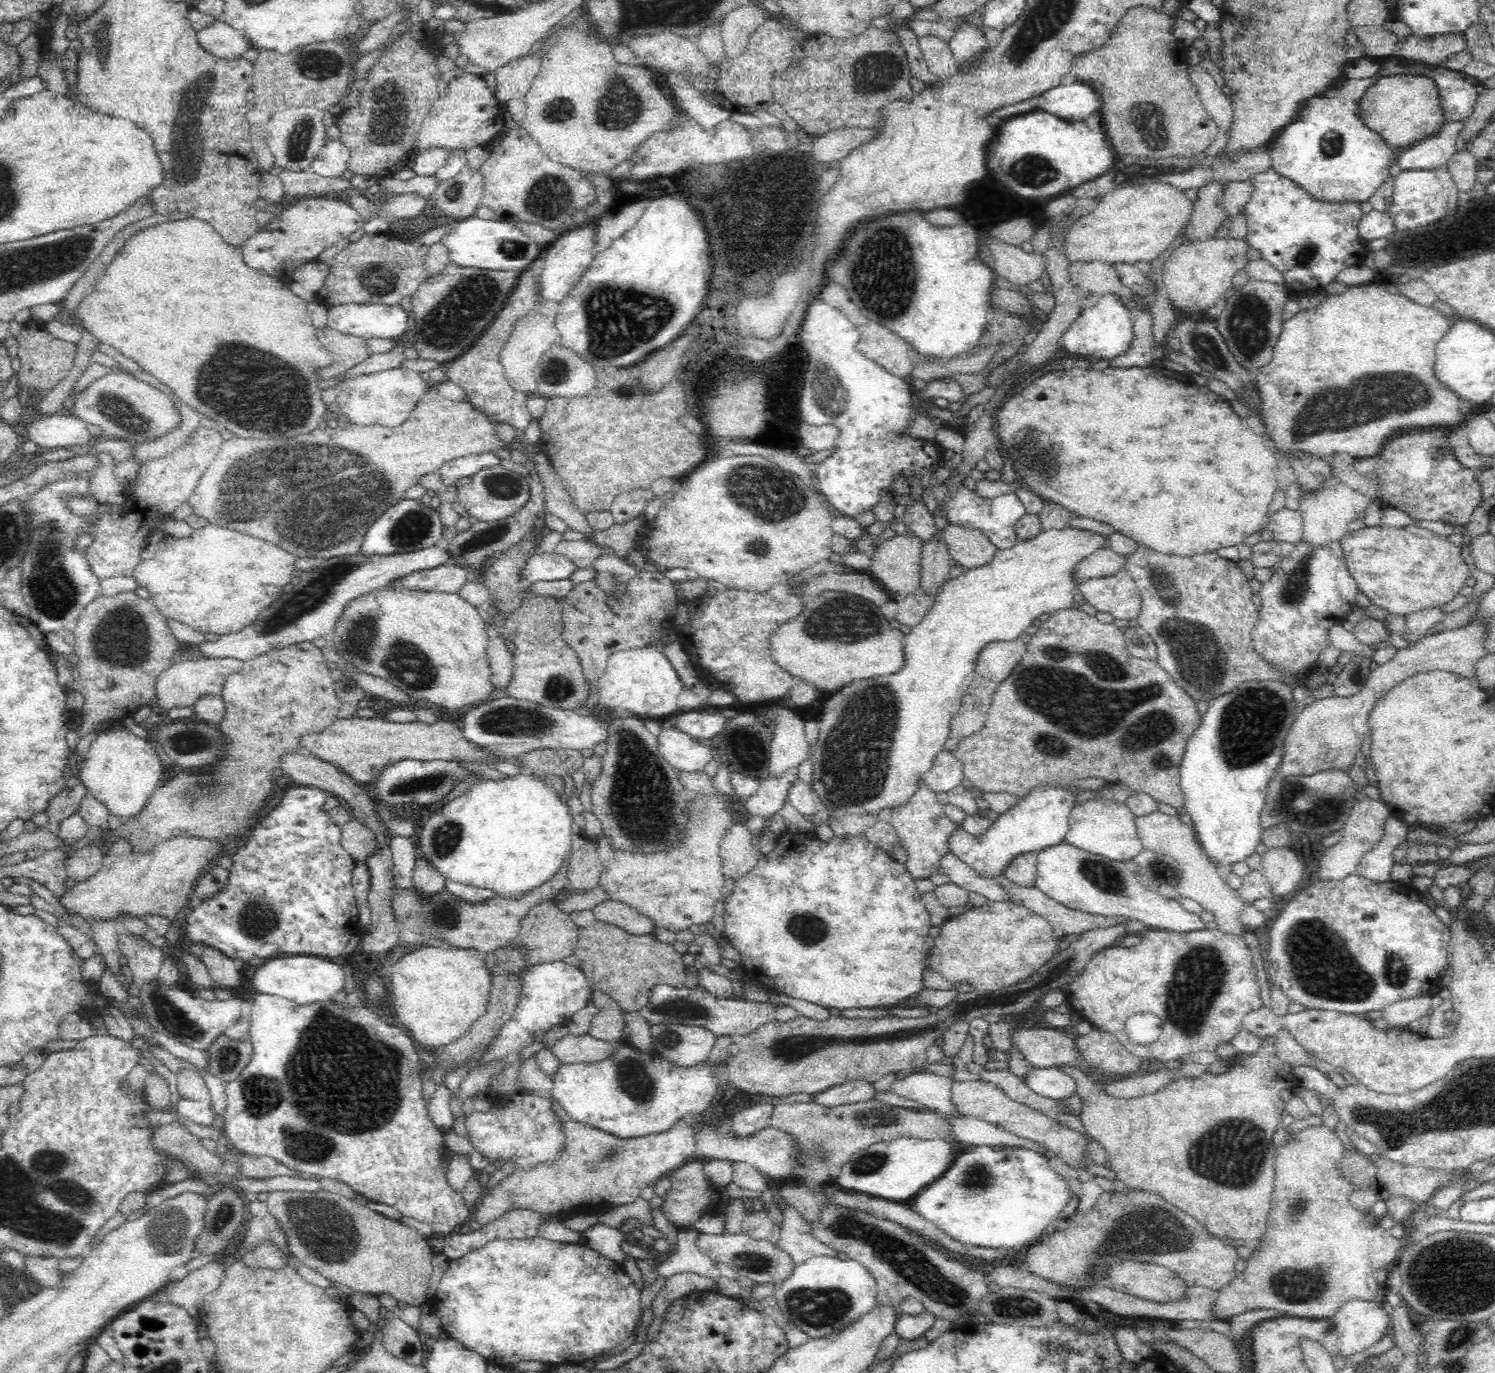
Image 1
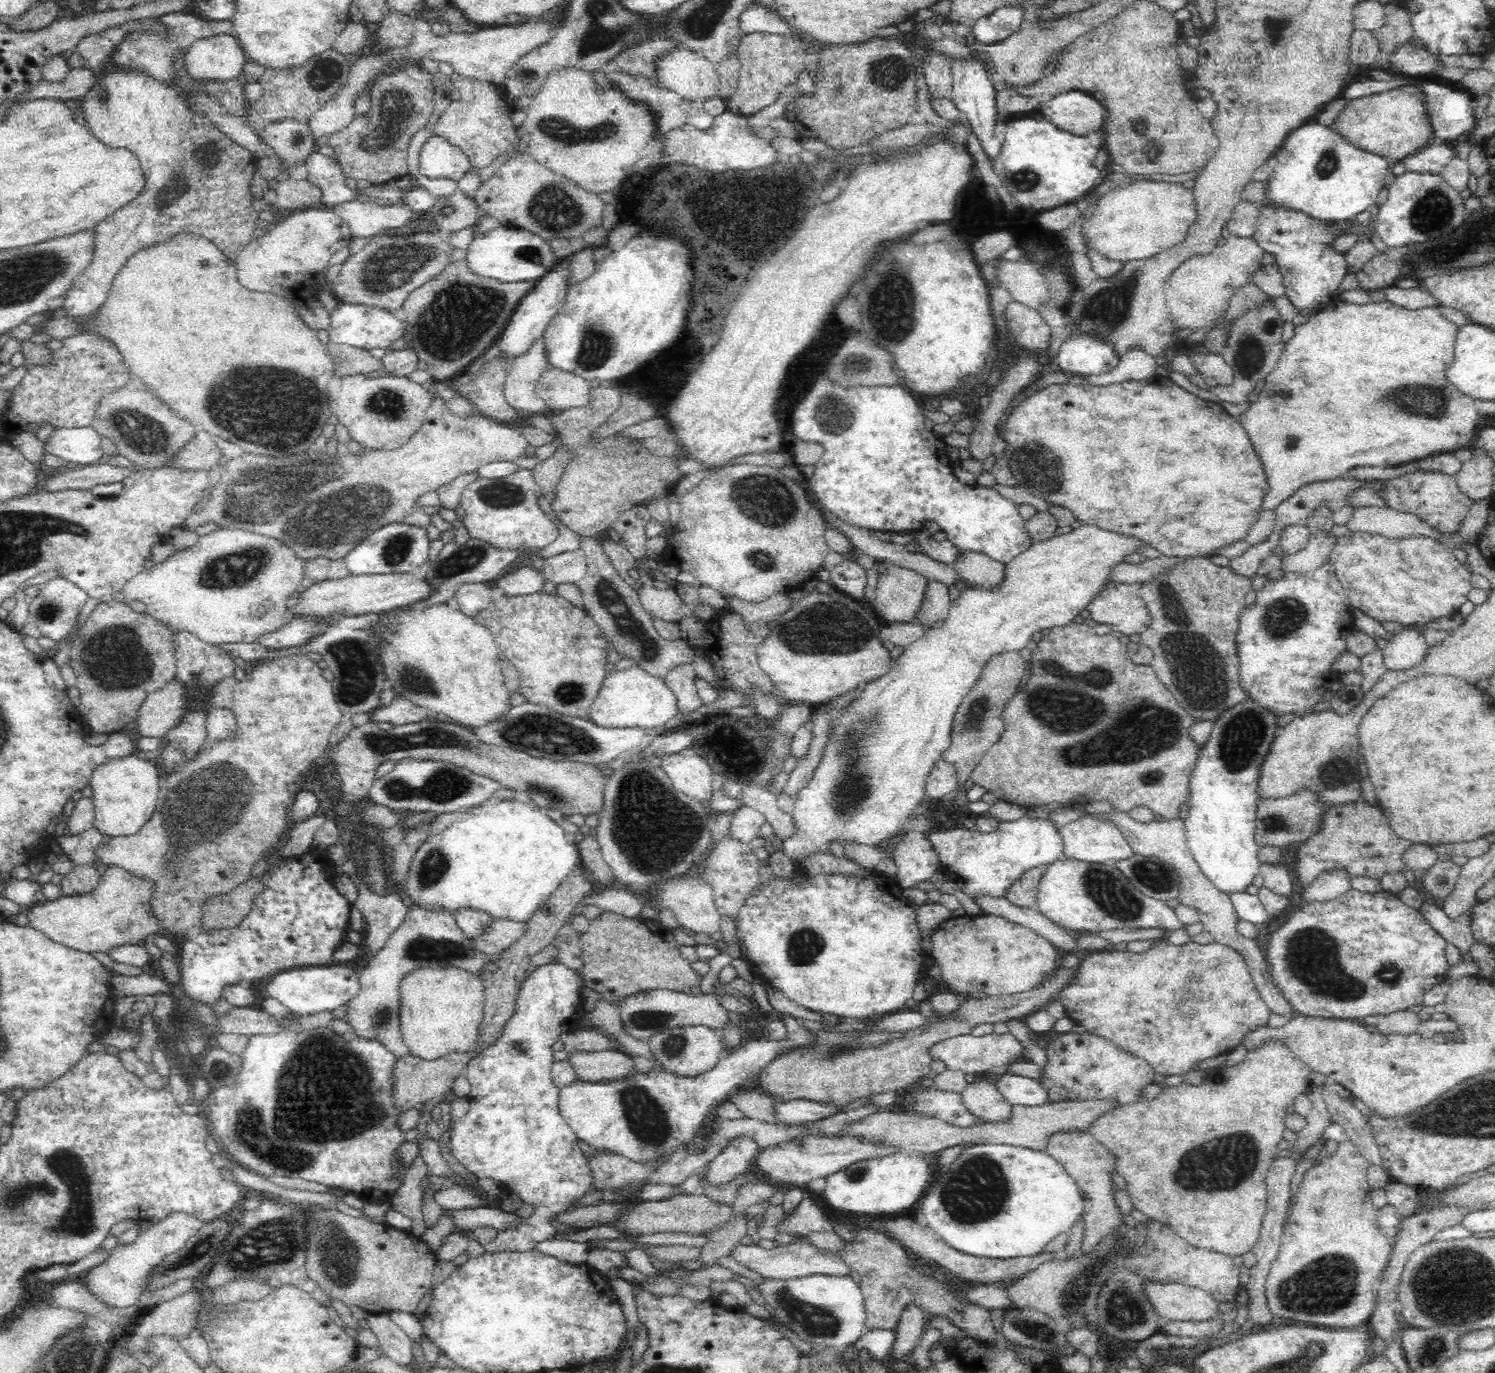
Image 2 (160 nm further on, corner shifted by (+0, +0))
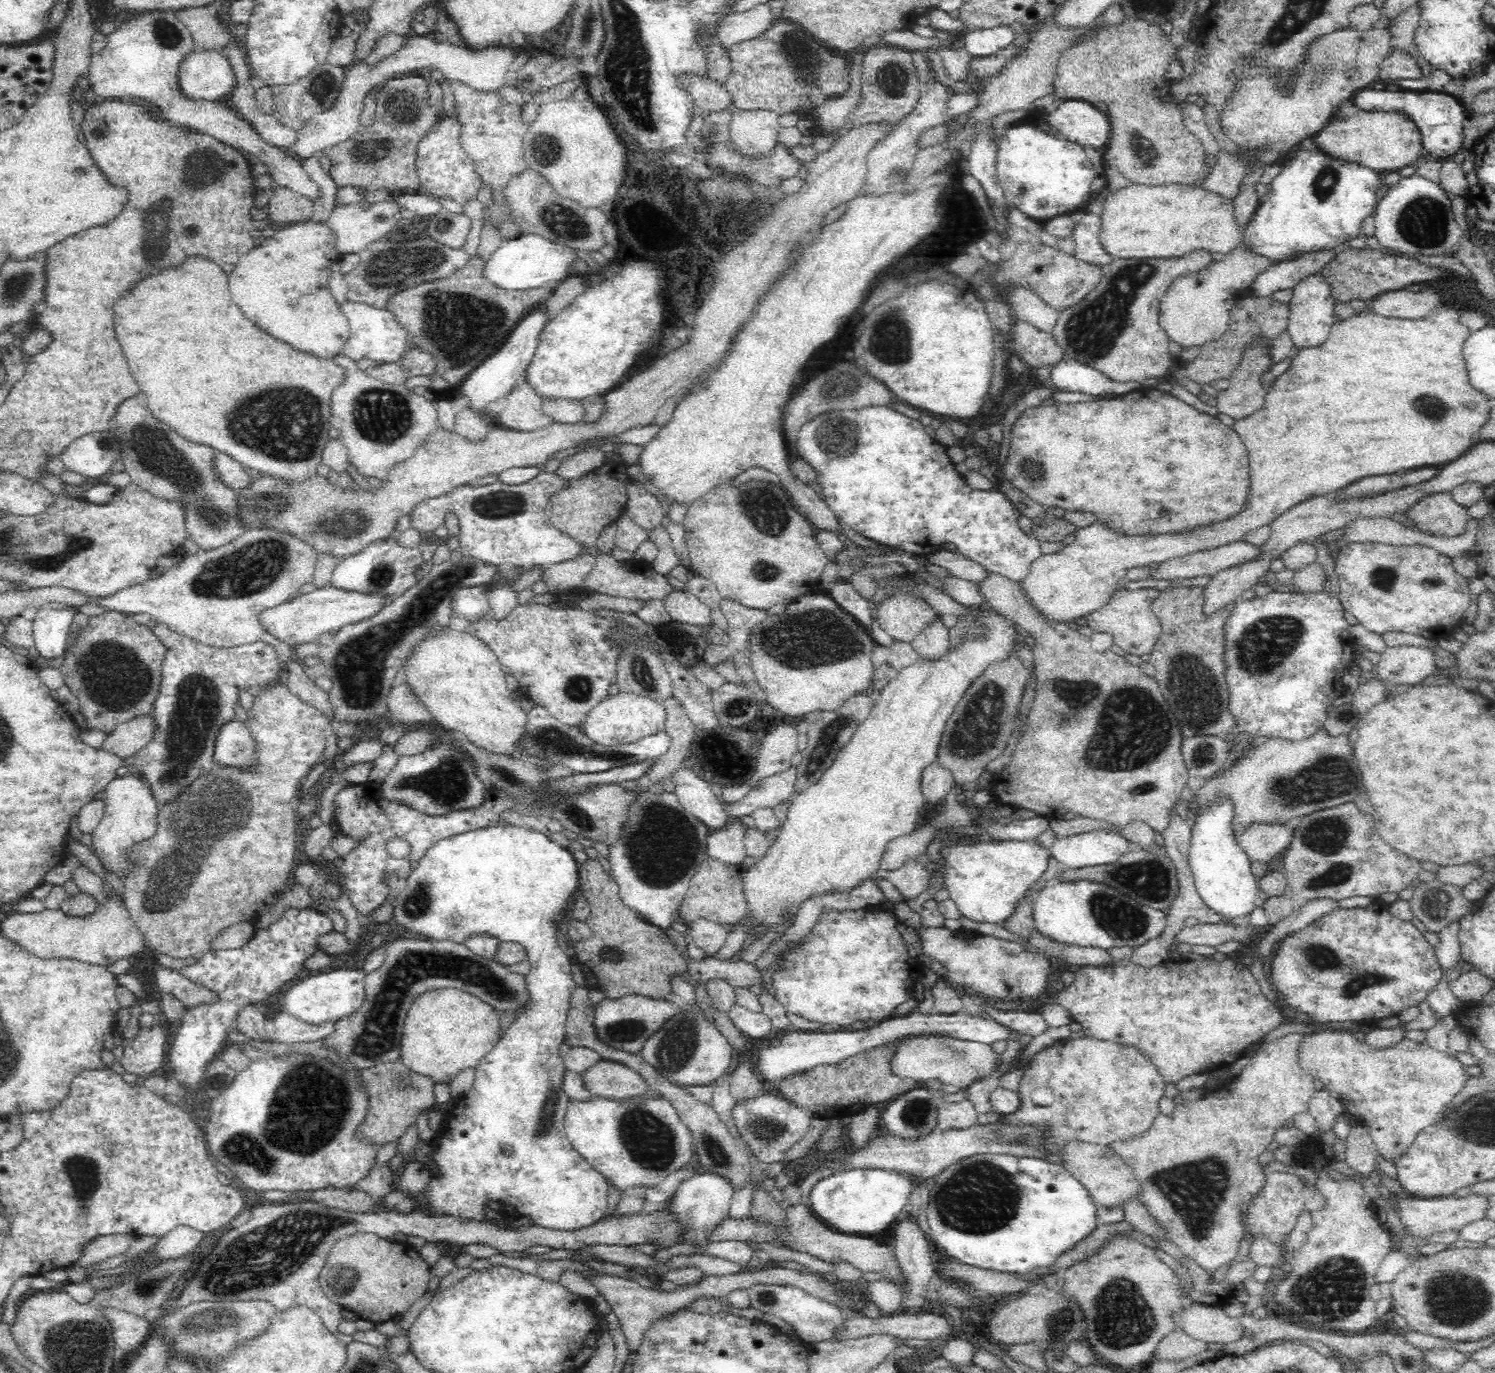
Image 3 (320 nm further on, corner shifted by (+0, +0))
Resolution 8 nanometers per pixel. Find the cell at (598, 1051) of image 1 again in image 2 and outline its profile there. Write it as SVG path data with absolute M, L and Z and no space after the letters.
M616 1048L572 1051L566 1059L577 1078L583 1081L607 1081L627 1075L632 1069L632 1056Z

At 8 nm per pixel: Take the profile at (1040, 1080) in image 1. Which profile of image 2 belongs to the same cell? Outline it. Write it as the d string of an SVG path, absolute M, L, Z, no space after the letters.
M1009 1072L1001 1073L994 1084L1010 1103L1024 1106L1040 1106L1050 1102L1050 1091L1044 1083L1036 1078L1014 1075Z

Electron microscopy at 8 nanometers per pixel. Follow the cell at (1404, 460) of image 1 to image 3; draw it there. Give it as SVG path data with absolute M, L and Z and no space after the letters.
M1436 492L1420 498L1405 512L1416 528L1450 536L1462 534L1471 519L1467 508L1455 502L1451 492Z

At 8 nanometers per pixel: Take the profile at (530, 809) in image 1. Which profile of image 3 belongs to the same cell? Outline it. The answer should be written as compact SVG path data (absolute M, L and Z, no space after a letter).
M498 820L488 828L468 830L468 832L456 833L456 836L438 840L436 844L426 850L426 854L418 860L413 866L410 876L406 879L406 886L402 892L396 894L394 902L393 916L398 926L401 926L406 932L422 933L426 937L434 939L448 939L460 941L463 943L464 937L467 937L474 931L480 933L490 933L500 941L516 941L524 945L527 958L530 962L530 971L525 975L526 989L529 995L523 1002L523 1005L514 1014L514 1021L503 1032L498 1042L480 1059L475 1066L475 1078L470 1091L466 1094L464 1100L459 1100L453 1110L450 1111L450 1117L446 1119L445 1131L440 1133L431 1144L432 1162L438 1166L438 1172L441 1176L439 1180L432 1180L424 1190L422 1190L422 1199L417 1207L426 1210L432 1215L454 1215L472 1217L472 1219L486 1219L485 1209L489 1208L496 1212L504 1212L511 1216L528 1216L535 1224L550 1229L575 1229L582 1228L584 1225L592 1224L599 1218L607 1216L608 1184L604 1175L596 1171L594 1167L582 1153L576 1151L568 1139L565 1131L565 1108L569 1101L569 1096L562 1088L562 1075L565 1071L563 1058L560 1057L560 1044L564 1043L566 1036L565 1024L570 1010L570 996L577 987L572 979L572 970L570 959L560 948L555 937L556 927L552 925L552 919L562 915L572 895L578 894L579 891L579 865L573 854L562 848L556 842L552 842L546 834L532 830L528 826L516 826L503 820Z

